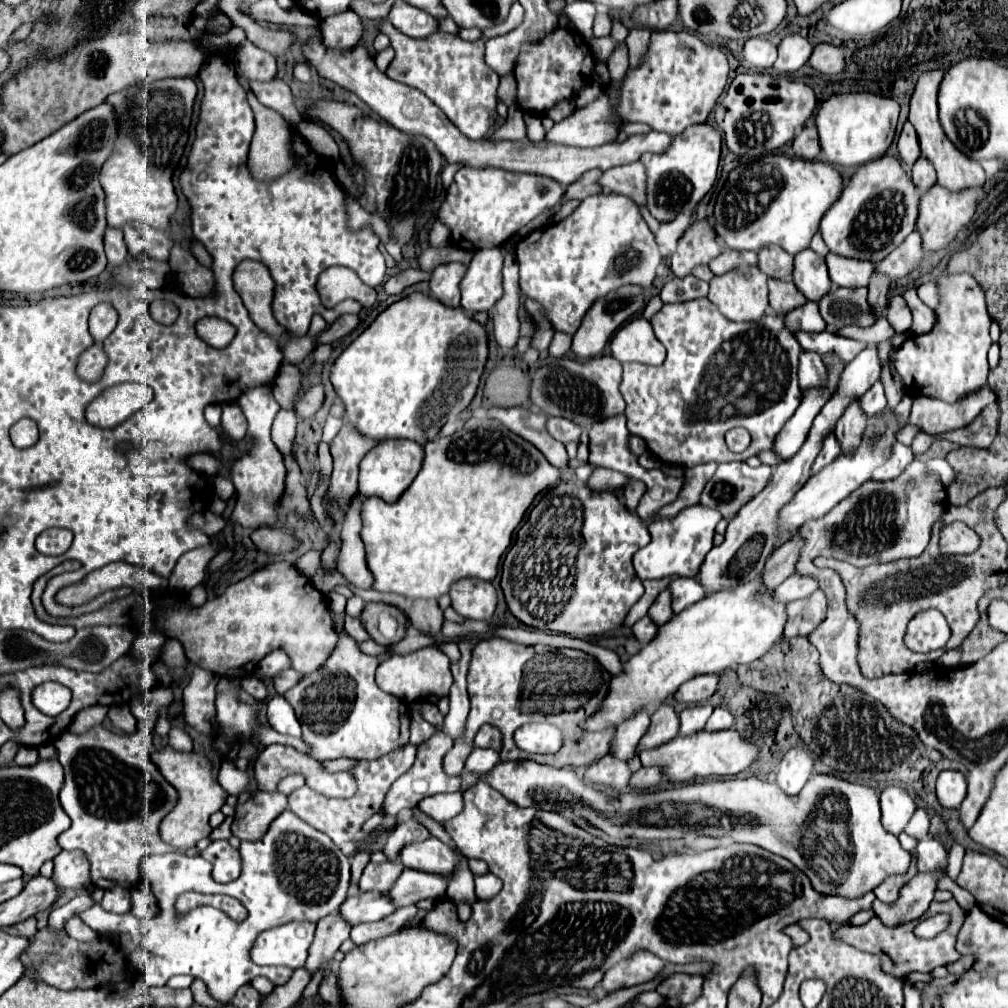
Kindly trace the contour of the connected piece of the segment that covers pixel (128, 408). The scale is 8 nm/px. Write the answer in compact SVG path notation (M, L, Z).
M117 384L107 390L103 390L85 412L85 418L89 424L99 428L115 428L121 422L125 422L133 412L141 410L149 400L153 398L153 392L149 386L143 384Z

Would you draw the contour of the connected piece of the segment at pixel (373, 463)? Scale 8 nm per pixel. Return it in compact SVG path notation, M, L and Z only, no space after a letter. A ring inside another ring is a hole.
M383 440L373 446L359 464L359 492L363 496L377 496L385 502L395 502L415 480L421 470L425 450L413 440Z

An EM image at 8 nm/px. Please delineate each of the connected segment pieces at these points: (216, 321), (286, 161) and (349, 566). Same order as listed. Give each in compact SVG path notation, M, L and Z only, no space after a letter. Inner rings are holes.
M201 318L195 328L197 334L213 348L225 348L233 340L233 326L221 318Z
M249 92L247 100L255 112L255 120L257 120L257 130L251 142L251 150L249 150L249 172L255 180L259 182L271 182L283 174L287 174L289 170L293 170L297 166L293 154L291 154L291 136L293 136L293 128L291 124L287 124L285 120L281 120L281 116L269 108L265 108L263 104L257 102L257 98Z
M353 500L341 526L341 534L339 534L341 548L339 548L335 566L351 586L367 590L373 584L373 576L365 564L365 552L363 552L363 544L359 538L359 530L361 530L359 500Z

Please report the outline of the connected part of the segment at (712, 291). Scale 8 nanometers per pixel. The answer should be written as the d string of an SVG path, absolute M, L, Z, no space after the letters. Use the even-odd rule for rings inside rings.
M737 268L709 282L709 300L733 322L753 322L765 316L769 306L767 276L759 268Z

